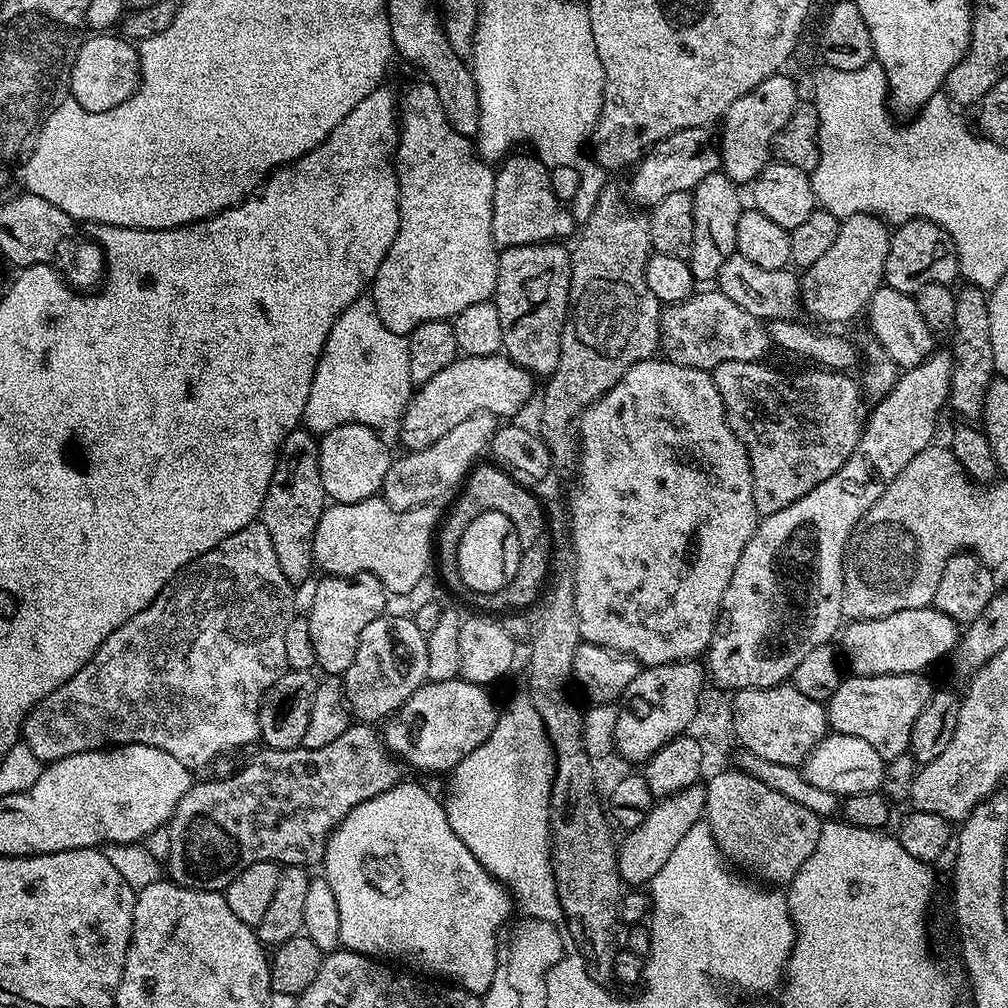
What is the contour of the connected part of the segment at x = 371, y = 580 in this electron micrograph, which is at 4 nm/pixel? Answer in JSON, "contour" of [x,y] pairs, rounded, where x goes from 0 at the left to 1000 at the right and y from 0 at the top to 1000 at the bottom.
{"contour":[[[356,567],[346,571],[322,570],[310,587],[310,600],[304,604],[308,621],[308,637],[312,637],[313,663],[327,671],[340,672],[341,667],[351,657],[355,645],[355,633],[367,617],[382,610],[381,598],[387,595],[379,577],[371,569]]]}

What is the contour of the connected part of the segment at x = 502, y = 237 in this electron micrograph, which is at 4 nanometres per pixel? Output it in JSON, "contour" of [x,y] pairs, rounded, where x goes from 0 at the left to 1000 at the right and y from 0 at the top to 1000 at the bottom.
{"contour":[[[505,153],[495,160],[490,177],[490,208],[486,228],[493,247],[556,240],[567,230],[567,214],[550,192],[545,168],[531,154]]]}

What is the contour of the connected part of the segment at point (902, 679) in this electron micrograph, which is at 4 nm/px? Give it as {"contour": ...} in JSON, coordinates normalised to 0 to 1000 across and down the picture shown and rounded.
{"contour":[[[917,667],[899,669],[871,669],[851,671],[841,669],[834,674],[831,685],[820,694],[821,720],[825,726],[847,728],[847,732],[859,732],[878,756],[901,746],[903,724],[911,708],[924,692],[927,680],[920,675]]]}

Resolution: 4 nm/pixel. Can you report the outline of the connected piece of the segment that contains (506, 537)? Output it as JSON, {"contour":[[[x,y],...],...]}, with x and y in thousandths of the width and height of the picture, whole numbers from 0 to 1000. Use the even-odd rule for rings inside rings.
{"contour":[[[483,508],[474,510],[466,522],[458,530],[456,537],[452,539],[451,566],[456,566],[456,575],[471,589],[481,587],[493,587],[498,585],[510,573],[510,568],[514,565],[514,558],[518,541],[514,538],[514,530],[502,514],[502,510],[493,508]]]}

